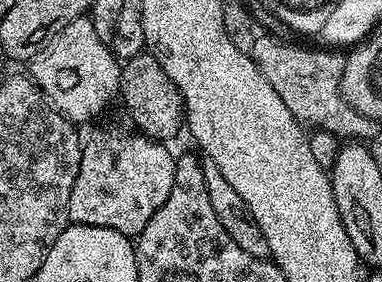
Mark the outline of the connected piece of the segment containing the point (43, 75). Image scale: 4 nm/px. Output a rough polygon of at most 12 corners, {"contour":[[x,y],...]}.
{"contour":[[73,19],[29,76],[72,123],[94,122],[121,93],[120,62]]}

